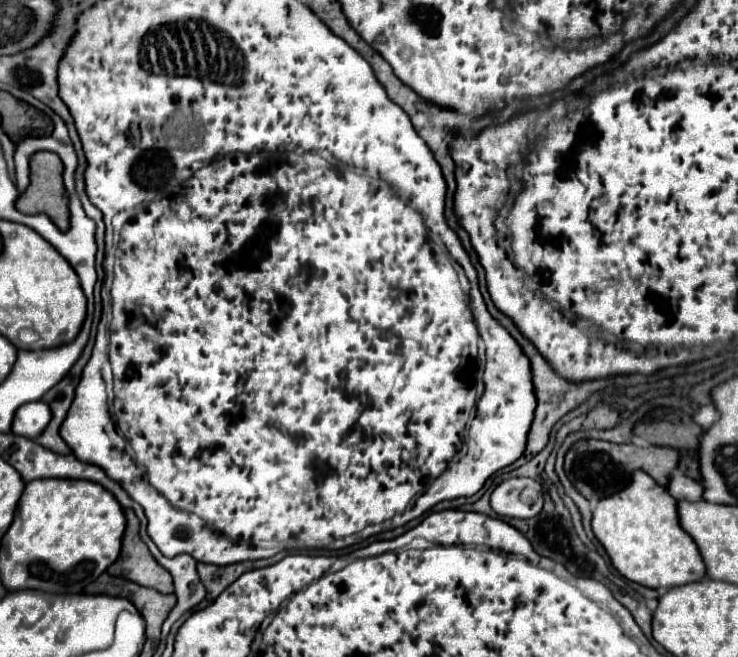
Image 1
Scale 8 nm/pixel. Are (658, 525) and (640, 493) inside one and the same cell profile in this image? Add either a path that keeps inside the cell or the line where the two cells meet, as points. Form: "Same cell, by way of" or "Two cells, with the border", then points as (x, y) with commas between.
Same cell, by way of (647, 509)

